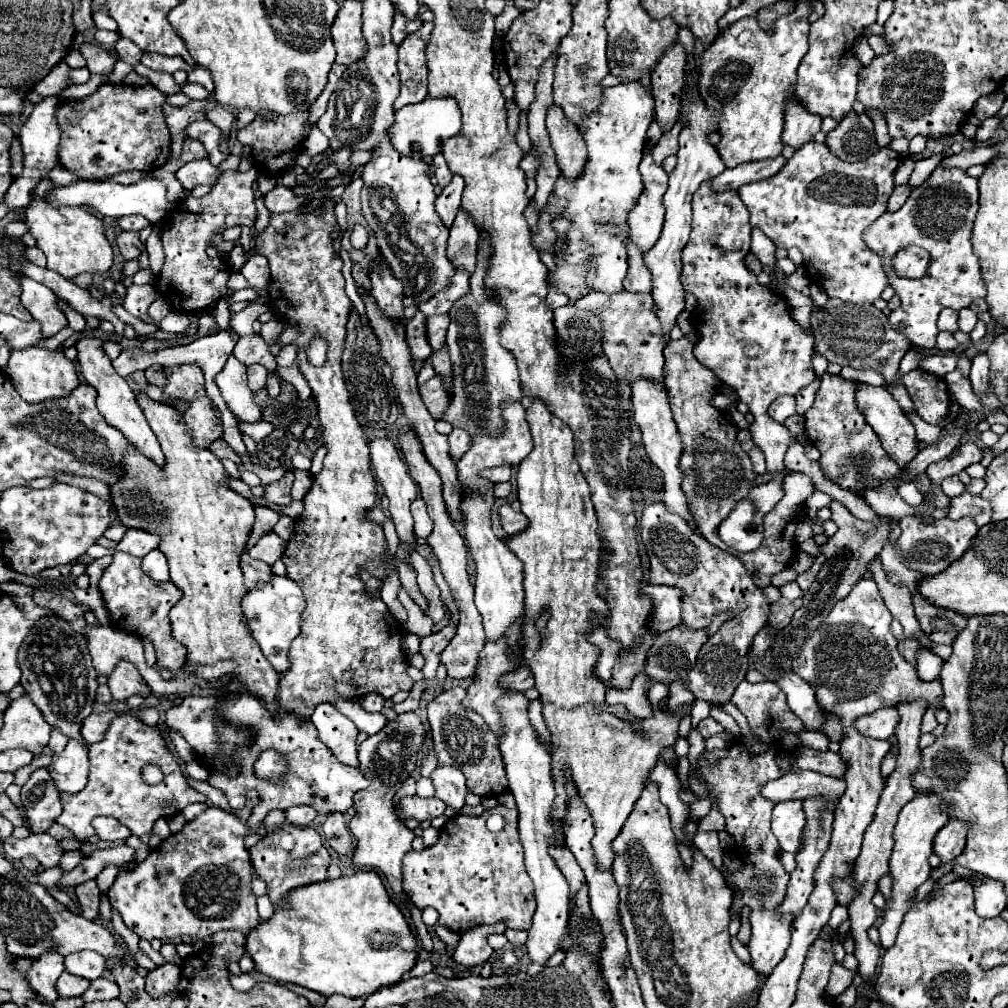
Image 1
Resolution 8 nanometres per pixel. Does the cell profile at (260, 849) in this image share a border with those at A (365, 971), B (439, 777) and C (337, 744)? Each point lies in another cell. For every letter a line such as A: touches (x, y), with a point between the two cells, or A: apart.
A: touches (302, 886)
B: apart
C: apart

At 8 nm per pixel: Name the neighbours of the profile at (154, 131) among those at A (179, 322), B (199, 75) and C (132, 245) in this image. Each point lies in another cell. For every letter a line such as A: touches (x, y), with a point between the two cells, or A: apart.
A: apart
B: apart
C: apart

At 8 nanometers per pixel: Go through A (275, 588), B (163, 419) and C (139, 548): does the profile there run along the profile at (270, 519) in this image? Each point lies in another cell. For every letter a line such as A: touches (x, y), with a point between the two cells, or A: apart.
A: apart
B: touches (252, 527)
C: apart

